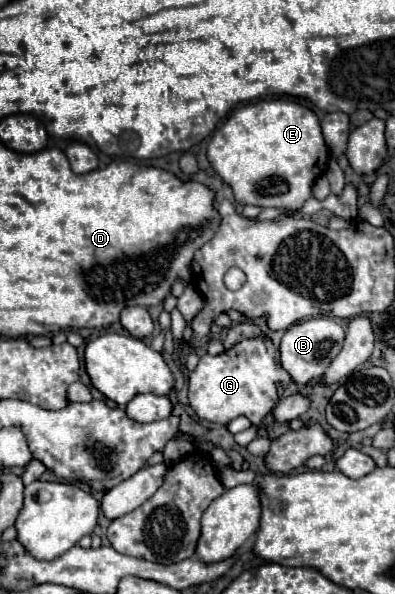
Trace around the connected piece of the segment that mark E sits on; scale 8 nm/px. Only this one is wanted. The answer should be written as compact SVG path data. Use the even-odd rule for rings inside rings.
M257 100L239 106L225 120L207 146L207 158L219 176L233 188L239 202L257 204L263 208L301 208L303 202L311 198L313 182L327 170L329 148L323 140L319 118L311 108L305 108L293 100Z

